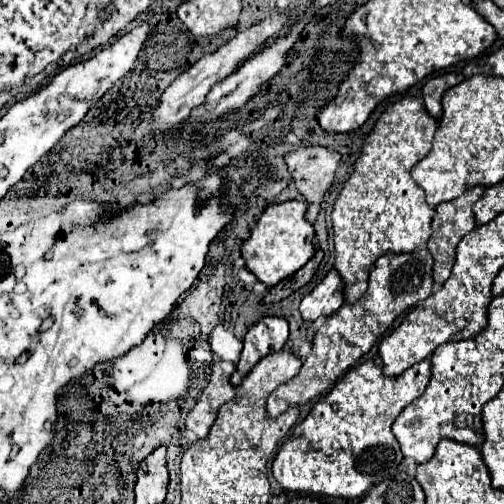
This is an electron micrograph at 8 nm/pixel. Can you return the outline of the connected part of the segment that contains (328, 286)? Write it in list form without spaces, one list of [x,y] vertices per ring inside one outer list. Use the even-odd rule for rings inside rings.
[[[332,269],[300,303],[300,315],[304,321],[316,321],[318,317],[330,317],[344,305],[342,279]]]

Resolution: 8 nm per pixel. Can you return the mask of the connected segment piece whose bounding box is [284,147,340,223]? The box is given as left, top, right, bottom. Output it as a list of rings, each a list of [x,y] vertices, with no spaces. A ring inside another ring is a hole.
[[[300,147],[288,153],[284,159],[288,171],[296,181],[298,191],[302,191],[308,203],[306,219],[314,223],[320,213],[324,195],[336,179],[336,171],[340,167],[340,153],[326,147]]]

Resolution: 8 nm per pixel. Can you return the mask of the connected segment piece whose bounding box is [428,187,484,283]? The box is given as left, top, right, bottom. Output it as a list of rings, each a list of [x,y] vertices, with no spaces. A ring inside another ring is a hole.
[[[474,187],[470,191],[466,191],[462,197],[454,199],[454,201],[446,201],[442,205],[436,207],[436,215],[432,219],[432,237],[428,241],[428,251],[434,257],[434,267],[432,267],[432,277],[434,283],[444,283],[450,277],[452,265],[456,261],[456,245],[460,243],[460,239],[476,229],[476,221],[474,221],[474,203],[482,197],[484,187]]]

